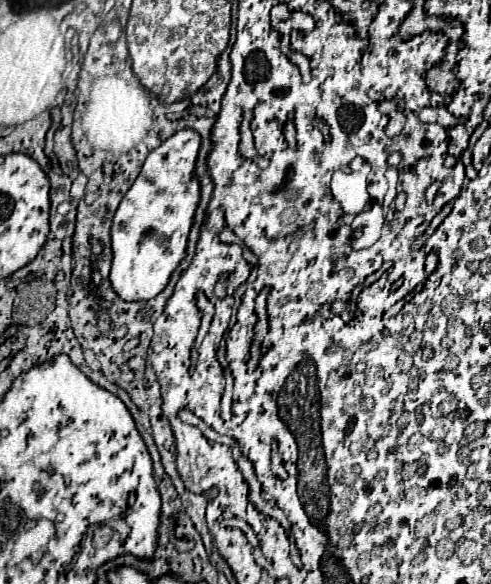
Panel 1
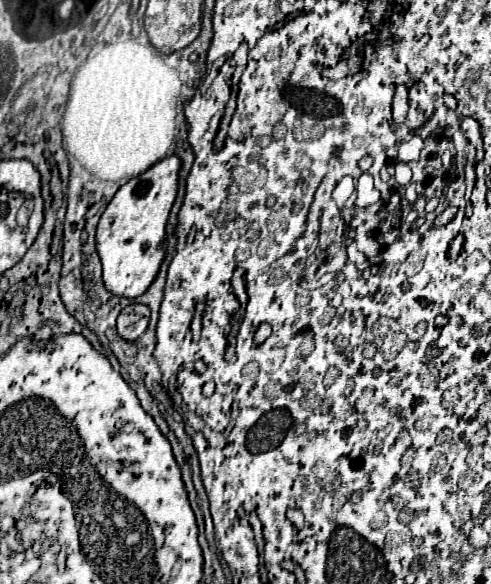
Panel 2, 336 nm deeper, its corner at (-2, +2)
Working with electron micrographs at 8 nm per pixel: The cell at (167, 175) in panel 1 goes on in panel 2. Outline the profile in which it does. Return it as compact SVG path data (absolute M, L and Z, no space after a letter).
M176 155L166 157L164 161L158 161L140 177L134 177L126 185L122 185L114 195L114 199L108 203L106 211L102 213L96 229L96 251L102 261L102 279L110 293L126 299L136 299L156 279L160 263L166 255L166 221L178 191L178 171L180 171L180 159Z

